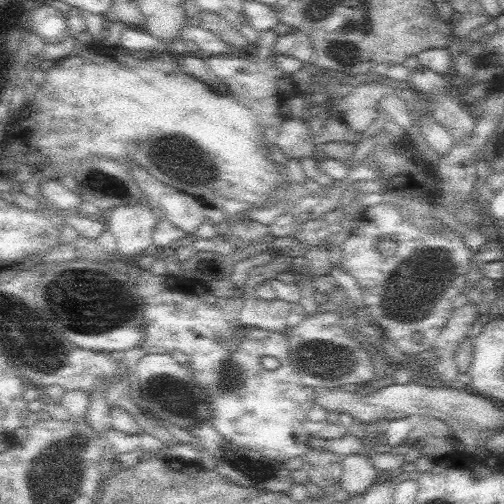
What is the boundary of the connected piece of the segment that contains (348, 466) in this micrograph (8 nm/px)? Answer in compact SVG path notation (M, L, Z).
M350 454L342 460L343 478L340 483L344 489L344 497L351 498L362 494L377 483L380 474L366 455Z

